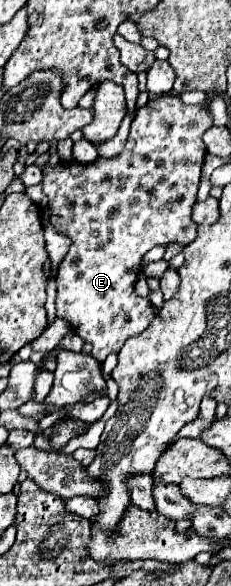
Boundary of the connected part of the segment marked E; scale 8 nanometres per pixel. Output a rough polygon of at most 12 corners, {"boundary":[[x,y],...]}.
{"boundary":[[137,109],[121,155],[45,165],[73,241],[57,317],[105,361],[155,317],[143,255],[189,245],[211,117]]}

